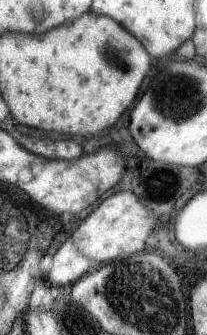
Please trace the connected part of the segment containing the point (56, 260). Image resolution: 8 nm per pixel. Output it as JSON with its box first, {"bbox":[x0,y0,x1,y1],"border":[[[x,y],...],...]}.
{"bbox":[46,239,94,287],"border":[[[68,239],[64,245],[48,258],[46,266],[46,279],[50,285],[61,285],[68,287],[80,276],[91,271],[94,264],[88,257],[84,257],[72,239]]]}

